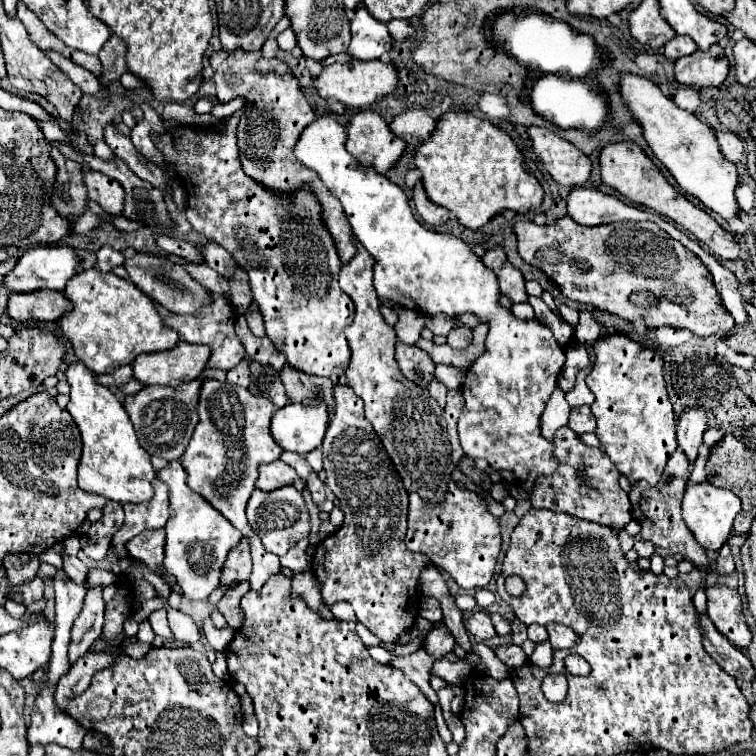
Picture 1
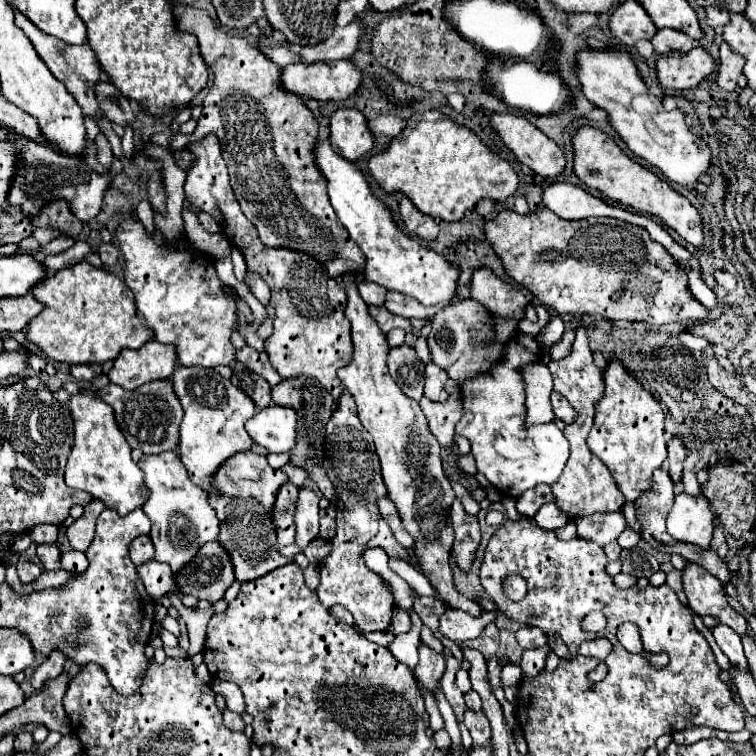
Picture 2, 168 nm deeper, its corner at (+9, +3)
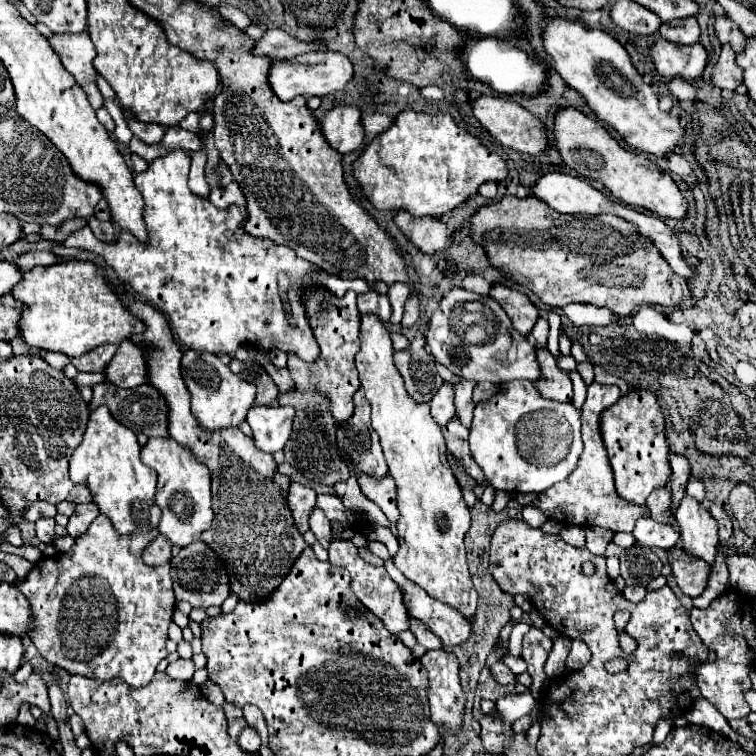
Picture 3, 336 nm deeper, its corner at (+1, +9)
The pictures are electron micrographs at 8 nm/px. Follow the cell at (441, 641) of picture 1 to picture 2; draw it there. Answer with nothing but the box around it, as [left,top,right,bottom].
[415,643,445,691]

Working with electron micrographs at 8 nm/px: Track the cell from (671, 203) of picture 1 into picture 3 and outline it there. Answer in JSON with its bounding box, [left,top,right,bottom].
[553,107,687,219]

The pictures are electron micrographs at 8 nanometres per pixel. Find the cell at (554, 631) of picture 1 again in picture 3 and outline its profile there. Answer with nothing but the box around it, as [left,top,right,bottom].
[567,639,591,671]

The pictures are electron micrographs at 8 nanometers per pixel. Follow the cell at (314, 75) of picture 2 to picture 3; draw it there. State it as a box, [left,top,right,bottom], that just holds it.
[267,51,353,101]

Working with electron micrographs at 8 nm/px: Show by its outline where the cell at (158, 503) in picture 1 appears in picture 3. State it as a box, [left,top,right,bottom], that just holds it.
[19,515,175,687]

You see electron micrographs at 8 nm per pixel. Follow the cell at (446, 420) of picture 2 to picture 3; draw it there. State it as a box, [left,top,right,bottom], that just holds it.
[443,417,485,485]

